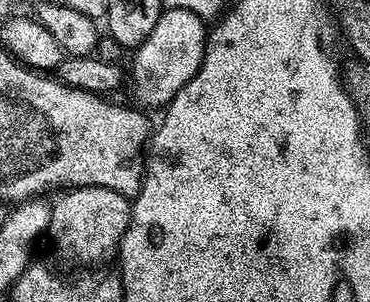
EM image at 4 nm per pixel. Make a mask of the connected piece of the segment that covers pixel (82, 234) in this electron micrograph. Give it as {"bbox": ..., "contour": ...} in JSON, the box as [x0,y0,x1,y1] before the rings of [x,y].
{"bbox":[47,186,132,268],"contour":[[[76,186],[51,210],[51,223],[47,234],[55,250],[67,262],[76,262],[83,268],[91,268],[94,262],[103,262],[114,255],[119,242],[131,223],[132,199],[126,194],[105,186]]]}

